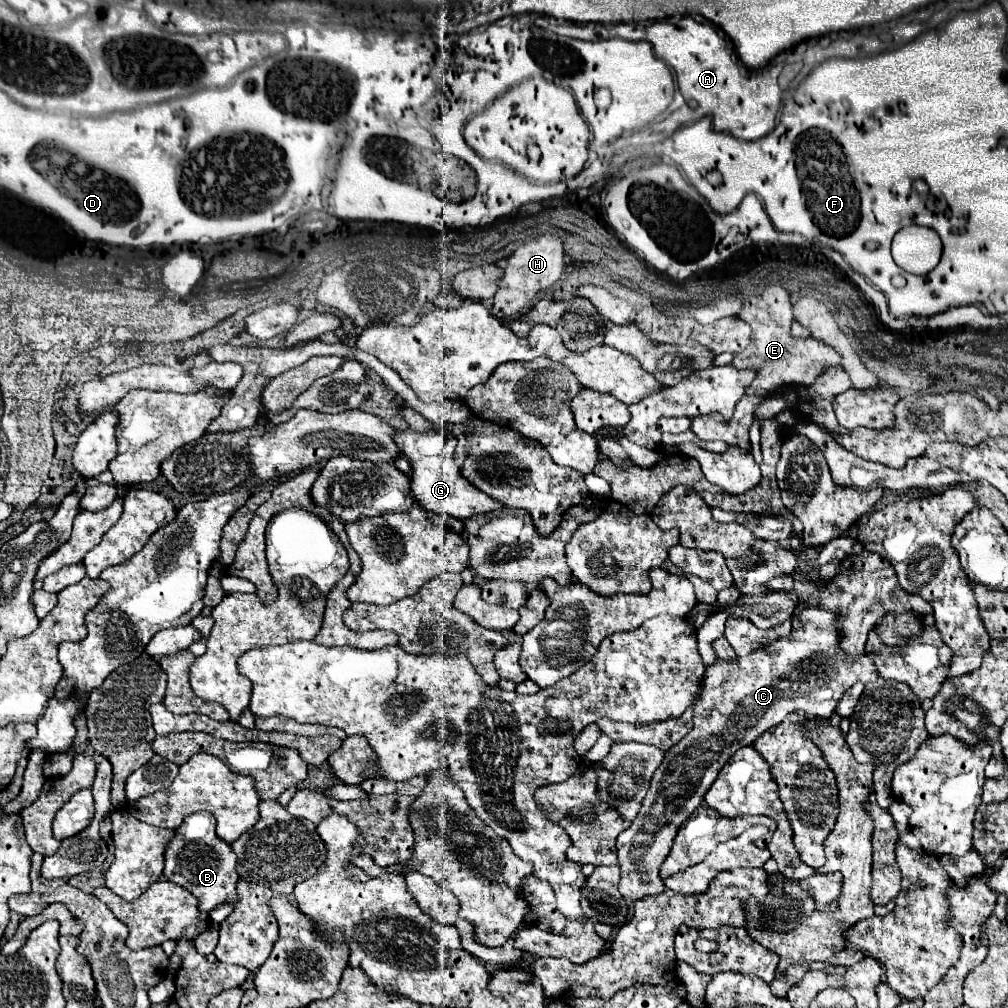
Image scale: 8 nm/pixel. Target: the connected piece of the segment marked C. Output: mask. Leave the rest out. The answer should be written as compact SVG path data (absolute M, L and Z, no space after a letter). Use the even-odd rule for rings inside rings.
M820 606L800 610L792 618L792 632L774 640L770 646L736 662L716 660L708 666L702 692L694 704L692 730L666 752L660 768L652 776L638 816L632 820L632 826L618 836L616 850L622 868L618 888L624 900L632 902L664 892L658 872L672 848L672 840L684 820L704 802L706 790L740 748L740 740L746 740L746 746L754 744L760 734L798 710L810 716L830 718L842 694L856 682L876 682L876 666L868 656L846 656L840 648L836 614Z

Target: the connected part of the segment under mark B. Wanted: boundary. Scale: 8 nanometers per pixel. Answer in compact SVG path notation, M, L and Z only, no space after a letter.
M206 812L184 818L180 828L176 830L174 840L166 846L166 854L164 854L166 856L164 876L170 882L192 892L198 898L202 912L210 912L214 906L224 902L238 902L236 856L232 848L216 836L214 828L216 828L216 822Z

